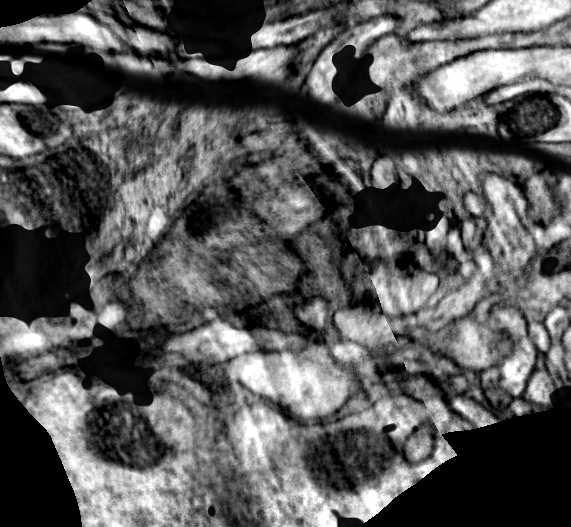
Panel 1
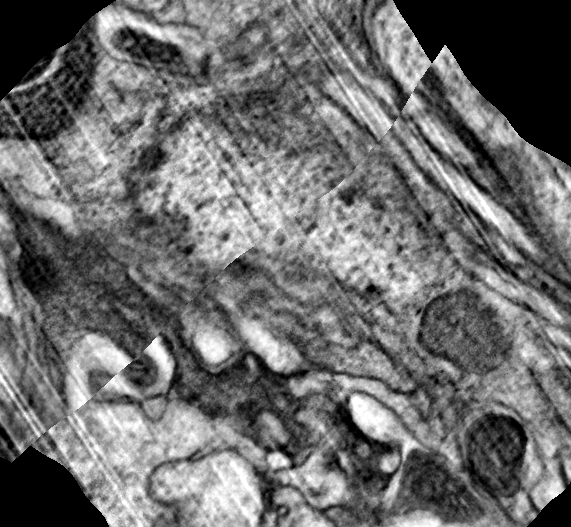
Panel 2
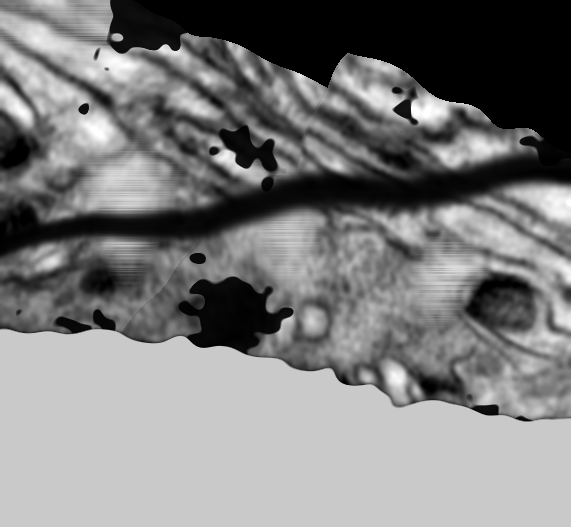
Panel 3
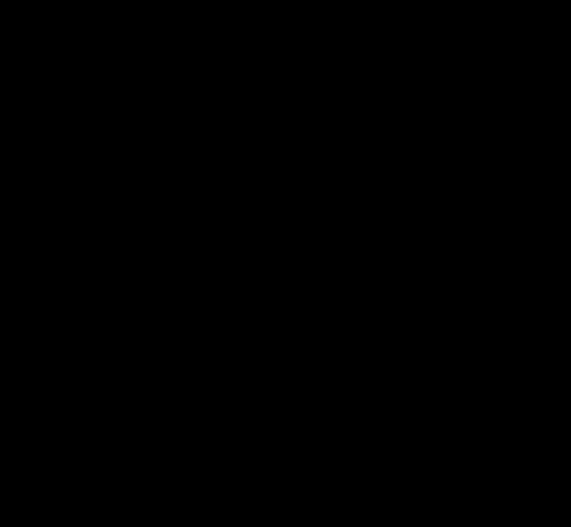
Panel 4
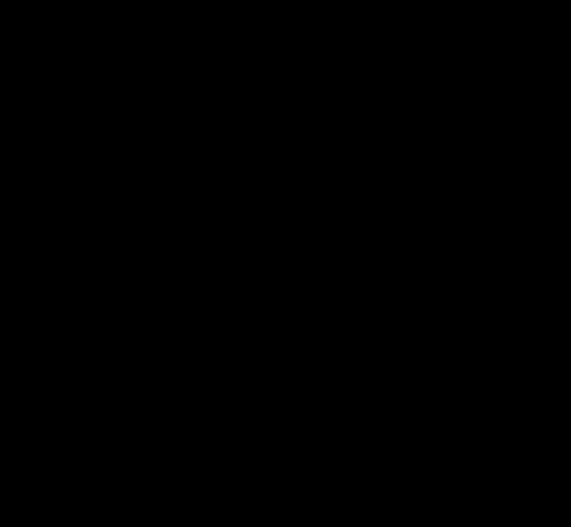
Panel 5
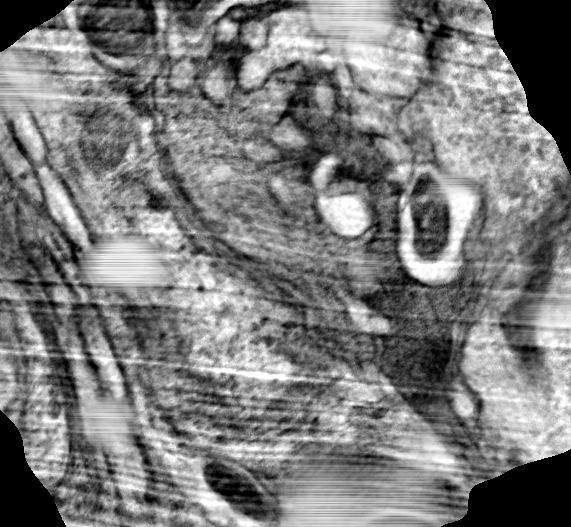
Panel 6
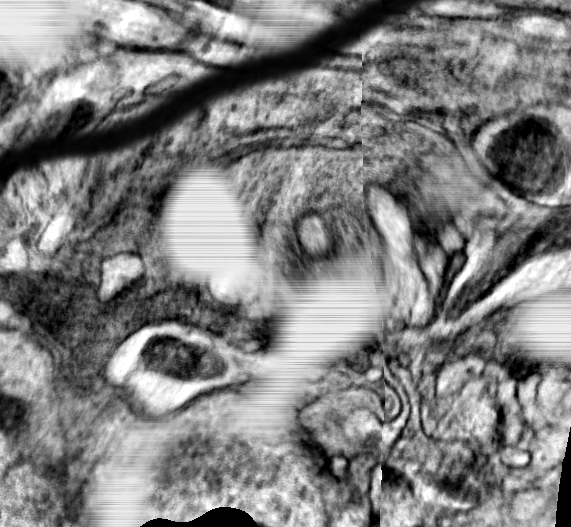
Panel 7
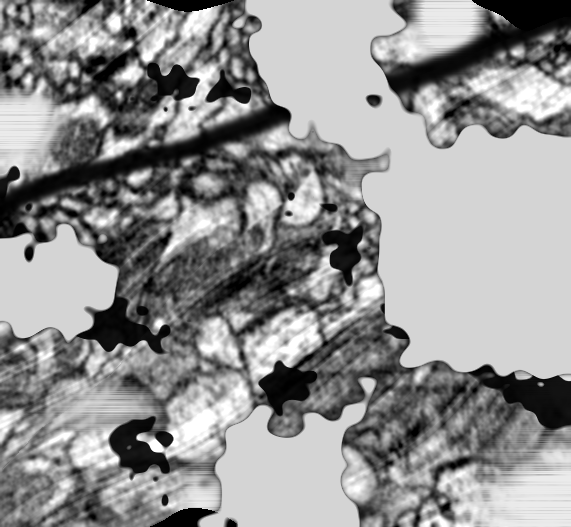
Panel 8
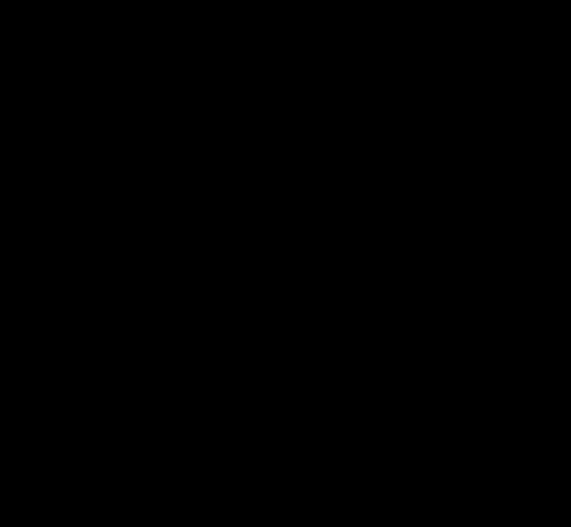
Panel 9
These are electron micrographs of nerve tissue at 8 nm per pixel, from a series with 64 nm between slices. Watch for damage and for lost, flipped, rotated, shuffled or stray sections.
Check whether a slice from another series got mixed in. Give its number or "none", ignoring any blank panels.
8

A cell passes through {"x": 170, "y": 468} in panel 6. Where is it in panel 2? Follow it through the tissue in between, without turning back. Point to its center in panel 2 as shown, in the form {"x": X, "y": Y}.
{"x": 125, "y": 33}

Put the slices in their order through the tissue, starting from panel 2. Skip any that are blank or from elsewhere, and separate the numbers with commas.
2, 6, 7, 3, 1

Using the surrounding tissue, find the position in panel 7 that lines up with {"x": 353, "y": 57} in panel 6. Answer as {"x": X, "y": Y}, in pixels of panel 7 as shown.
{"x": 362, "y": 393}

